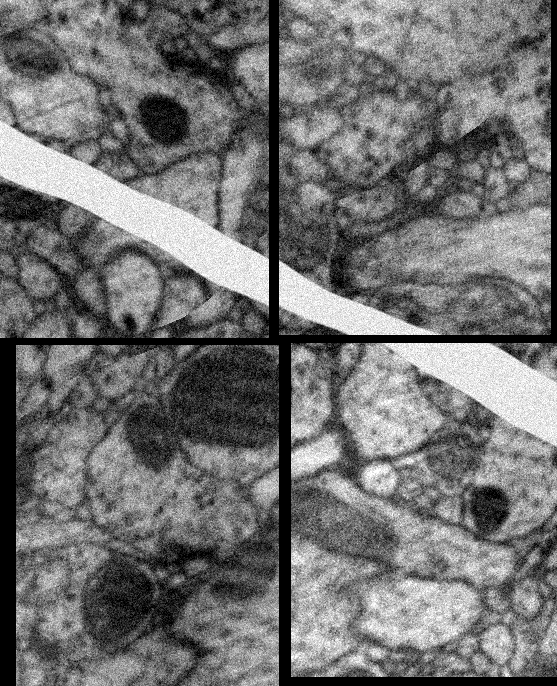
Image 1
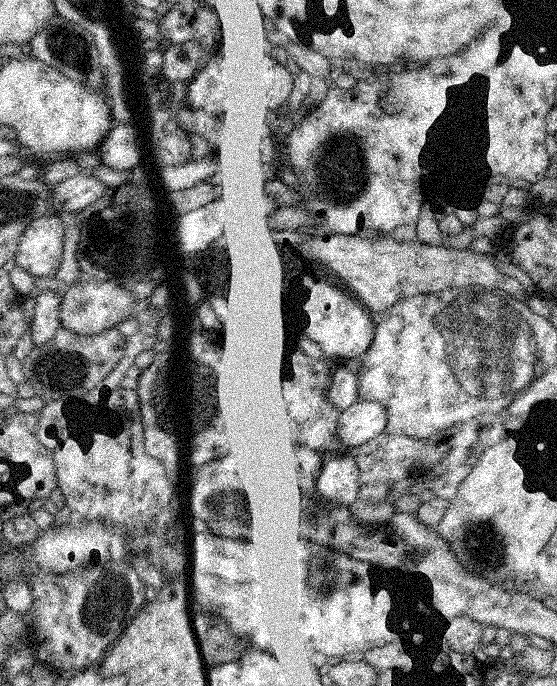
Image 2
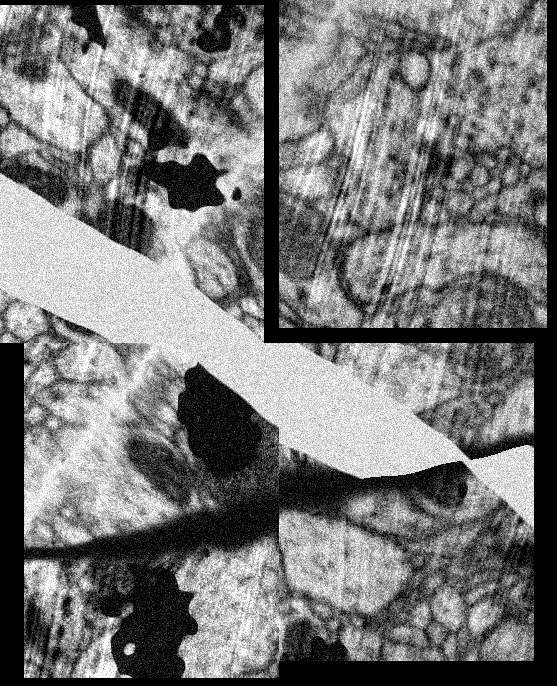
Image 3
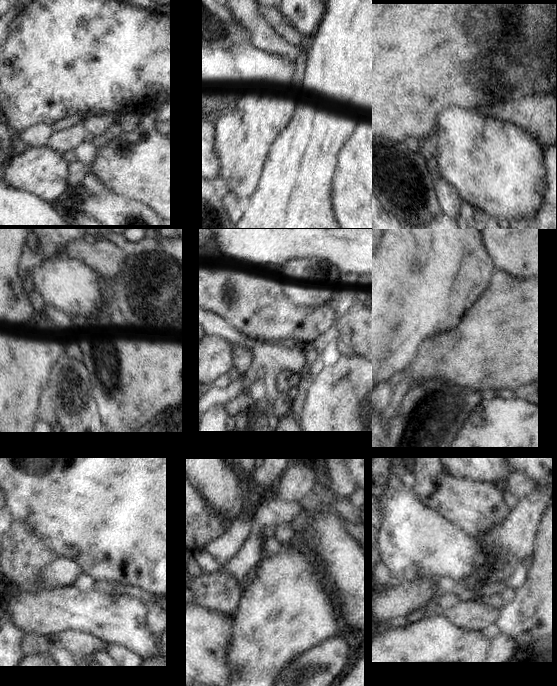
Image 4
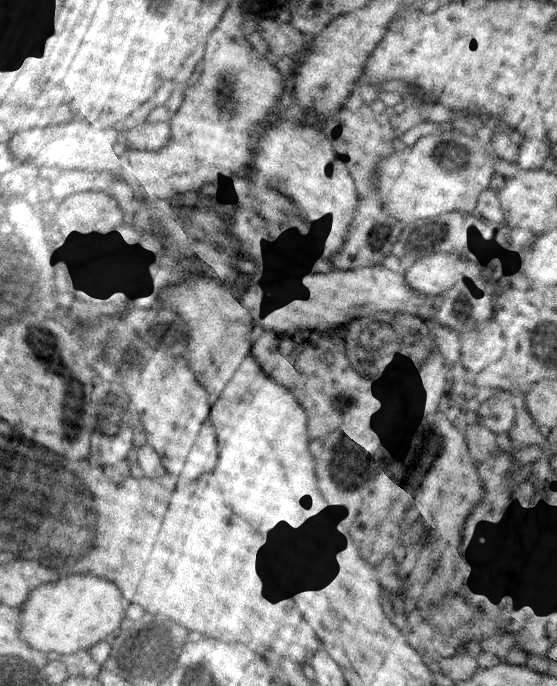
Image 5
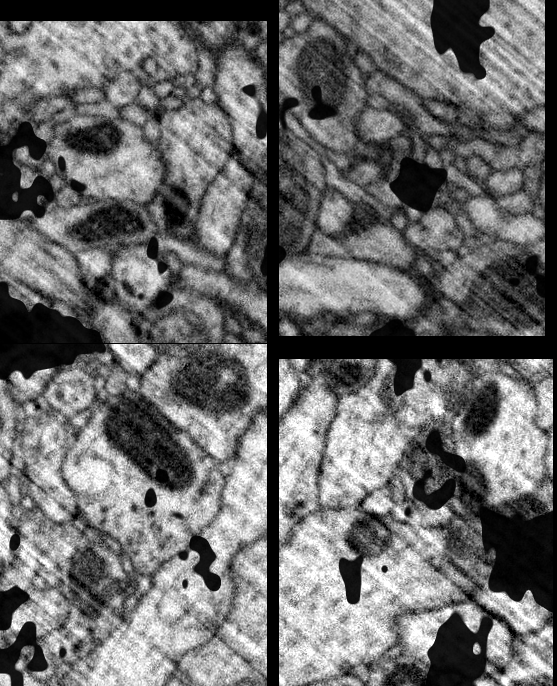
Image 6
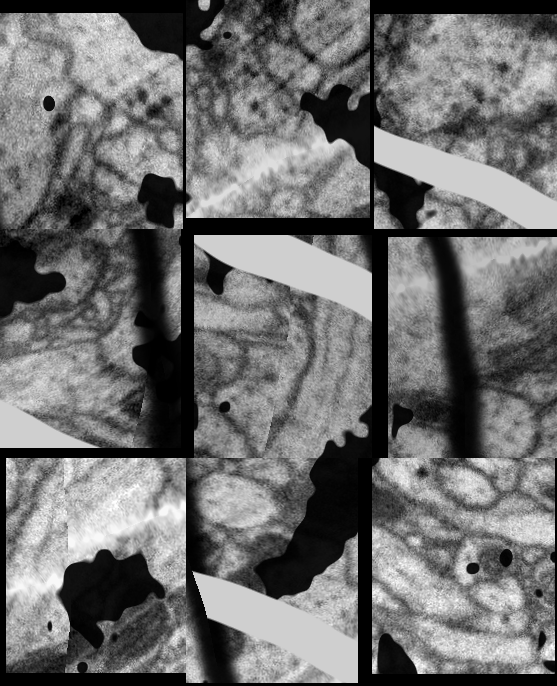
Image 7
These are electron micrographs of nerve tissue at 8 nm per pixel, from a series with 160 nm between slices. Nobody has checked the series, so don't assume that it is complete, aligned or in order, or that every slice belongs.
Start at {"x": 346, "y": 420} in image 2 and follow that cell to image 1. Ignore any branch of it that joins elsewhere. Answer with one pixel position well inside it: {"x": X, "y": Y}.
{"x": 307, "y": 459}

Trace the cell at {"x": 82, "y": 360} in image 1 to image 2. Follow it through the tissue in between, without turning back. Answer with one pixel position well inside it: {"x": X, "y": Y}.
{"x": 93, "y": 307}

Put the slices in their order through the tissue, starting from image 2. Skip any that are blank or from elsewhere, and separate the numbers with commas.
2, 3, 1, 6, 5, 4, 7

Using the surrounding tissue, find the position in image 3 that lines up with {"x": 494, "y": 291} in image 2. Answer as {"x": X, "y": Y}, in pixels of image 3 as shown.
{"x": 502, "y": 270}

